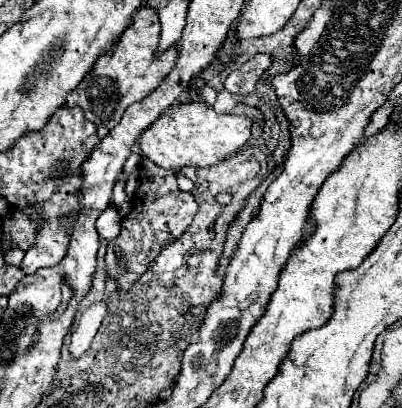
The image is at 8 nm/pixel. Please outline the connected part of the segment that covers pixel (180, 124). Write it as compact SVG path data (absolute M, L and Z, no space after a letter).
M178 103L172 109L168 107L168 111L164 111L164 115L156 119L156 123L142 133L140 149L142 155L148 157L158 167L178 173L182 167L214 167L226 161L250 139L250 135L252 135L252 119L246 115L220 115L206 103Z

